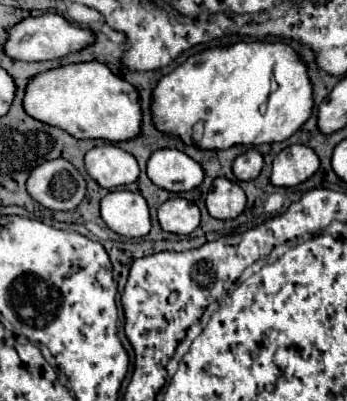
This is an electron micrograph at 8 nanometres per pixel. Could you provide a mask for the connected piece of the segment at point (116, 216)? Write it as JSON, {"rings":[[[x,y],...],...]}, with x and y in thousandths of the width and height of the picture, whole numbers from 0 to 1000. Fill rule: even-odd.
{"rings":[[[320,476],[291,496],[291,541],[303,561],[354,591],[418,591],[435,571],[429,516],[406,481]]]}

